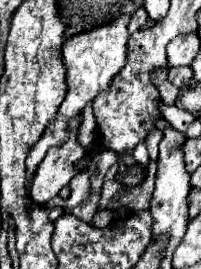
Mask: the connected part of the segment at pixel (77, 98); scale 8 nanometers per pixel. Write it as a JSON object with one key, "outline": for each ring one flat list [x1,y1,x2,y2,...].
{"outline":[[122,16,120,20,114,20,112,24,94,28,90,32,72,36,68,42,64,42,62,46,62,62,66,66,66,84,68,84,68,94,56,114,56,120,52,120,52,124,48,124,46,134,30,148,28,160,26,160,26,174,28,174,28,186,34,180,34,174,40,166,40,162,44,160,46,152,52,146,62,146,68,138,70,138,70,130,68,130,68,122,78,118,80,112,84,110,86,104,90,104,102,90,108,90,112,84,112,78,116,76,116,72,120,72,120,68,126,64,126,42,130,38,128,34,128,20,130,16]]}

